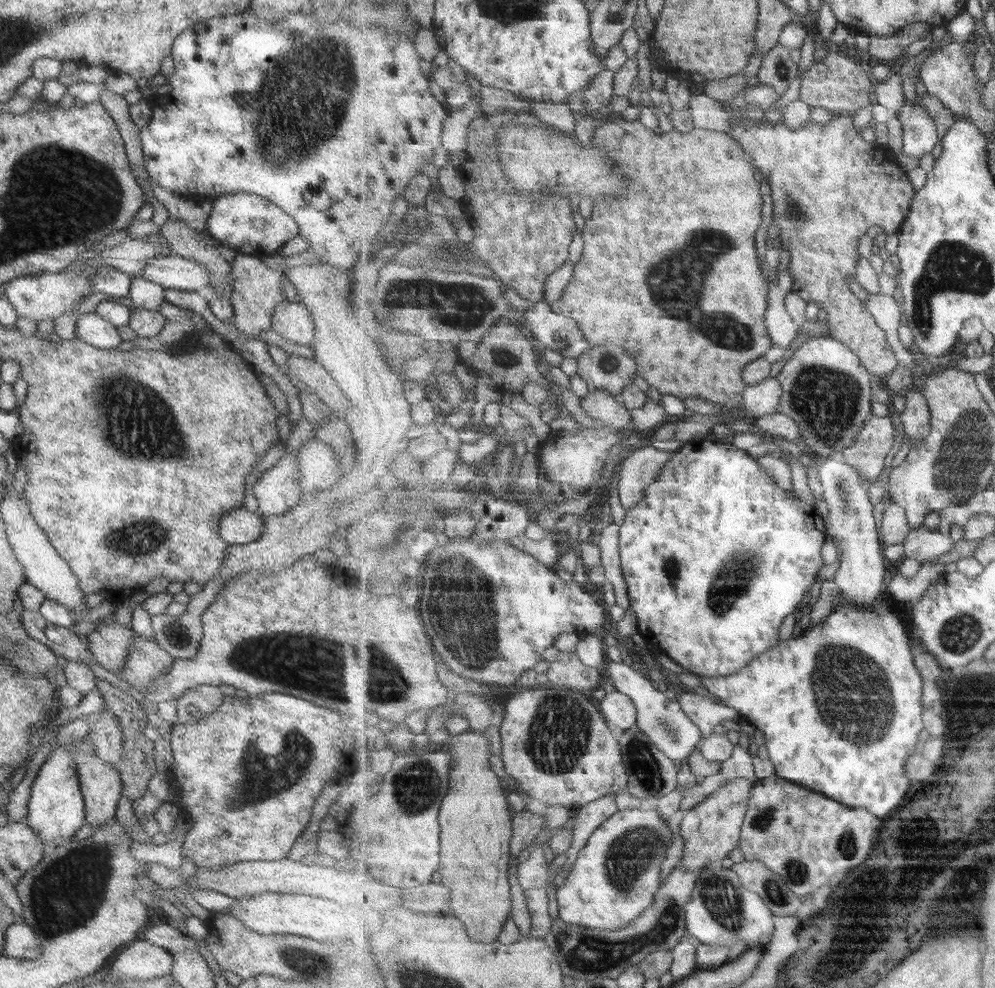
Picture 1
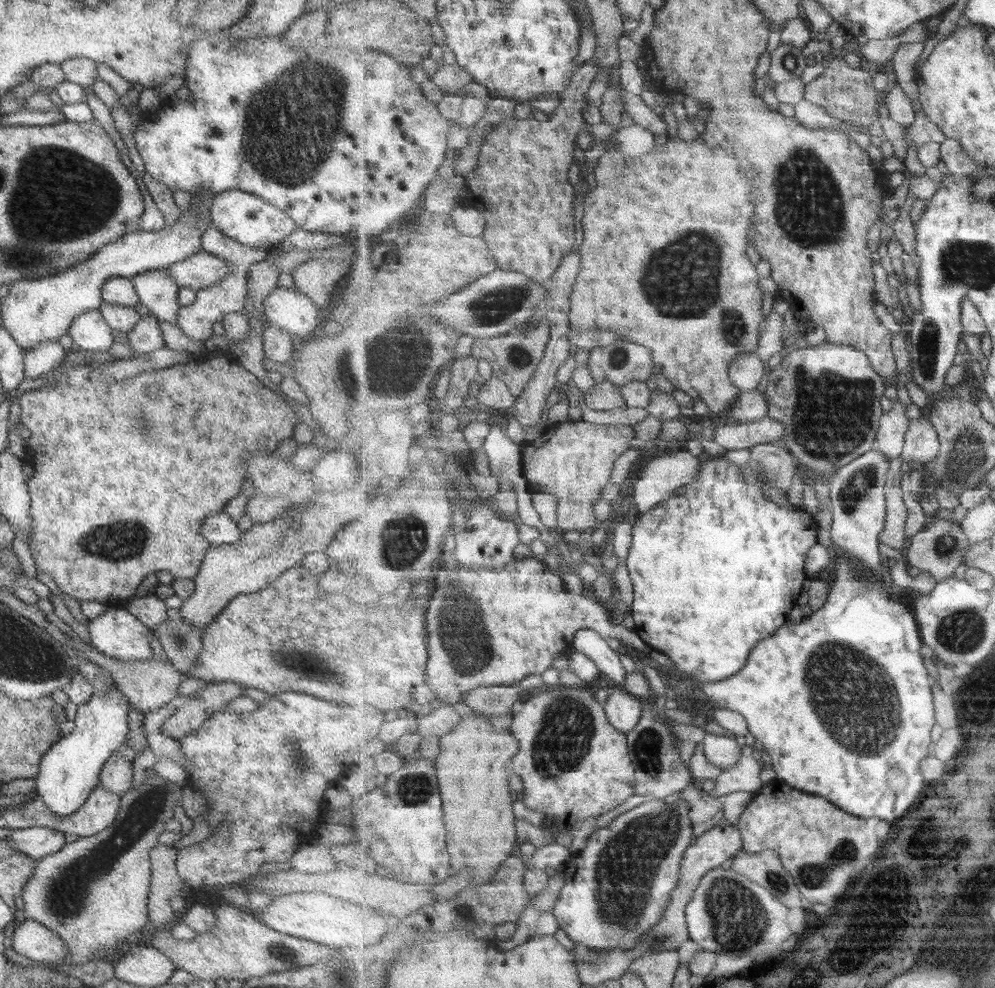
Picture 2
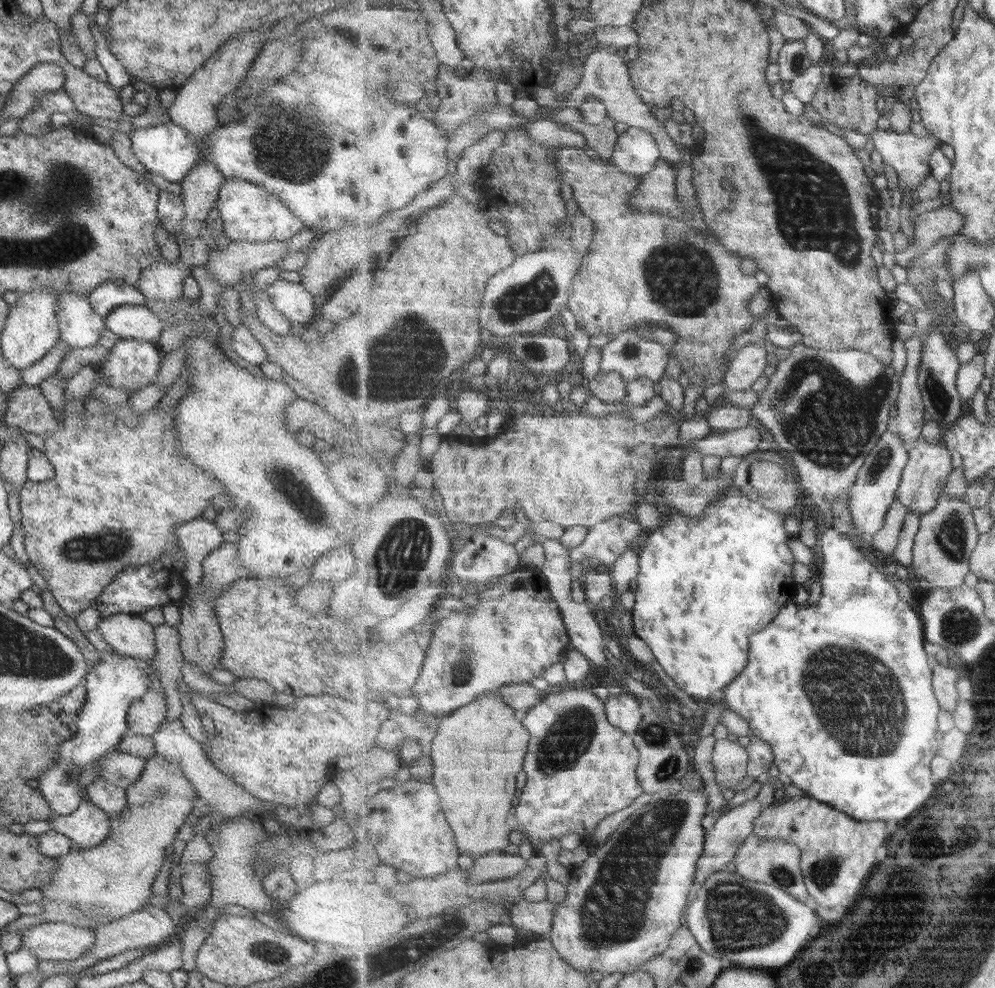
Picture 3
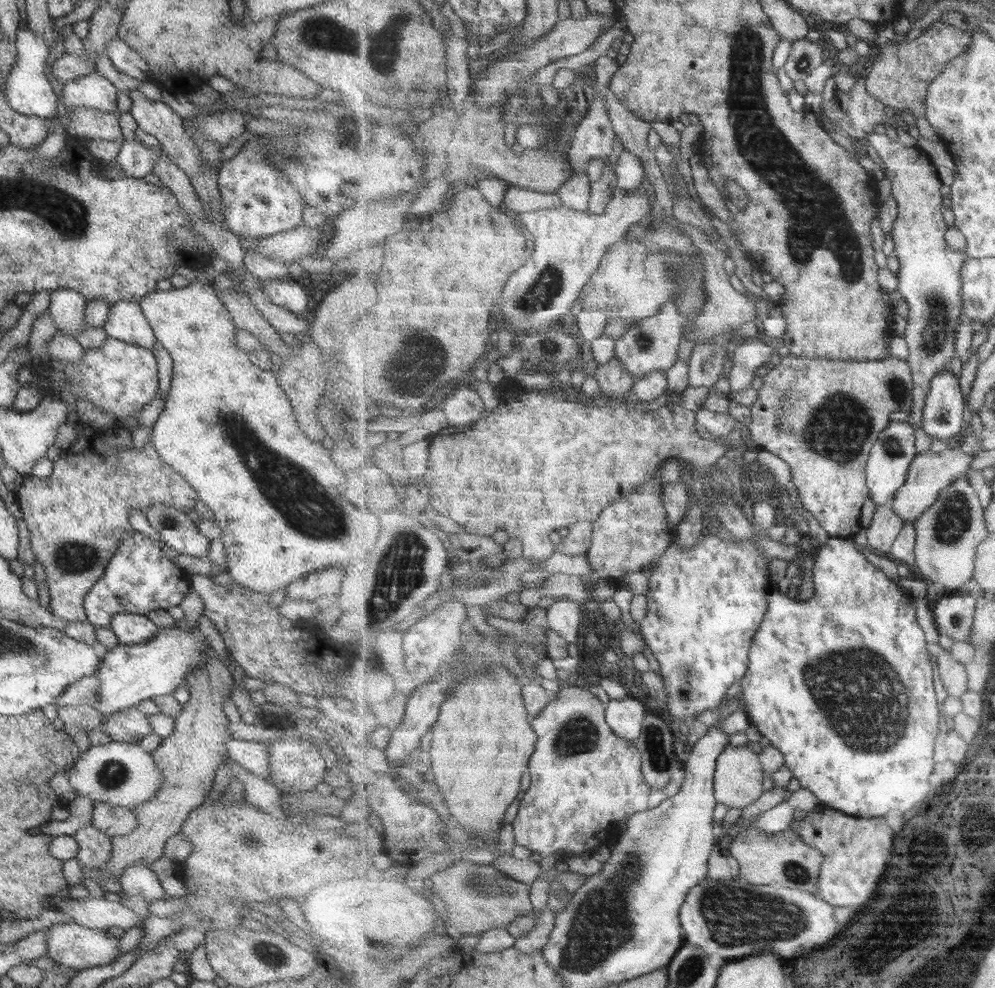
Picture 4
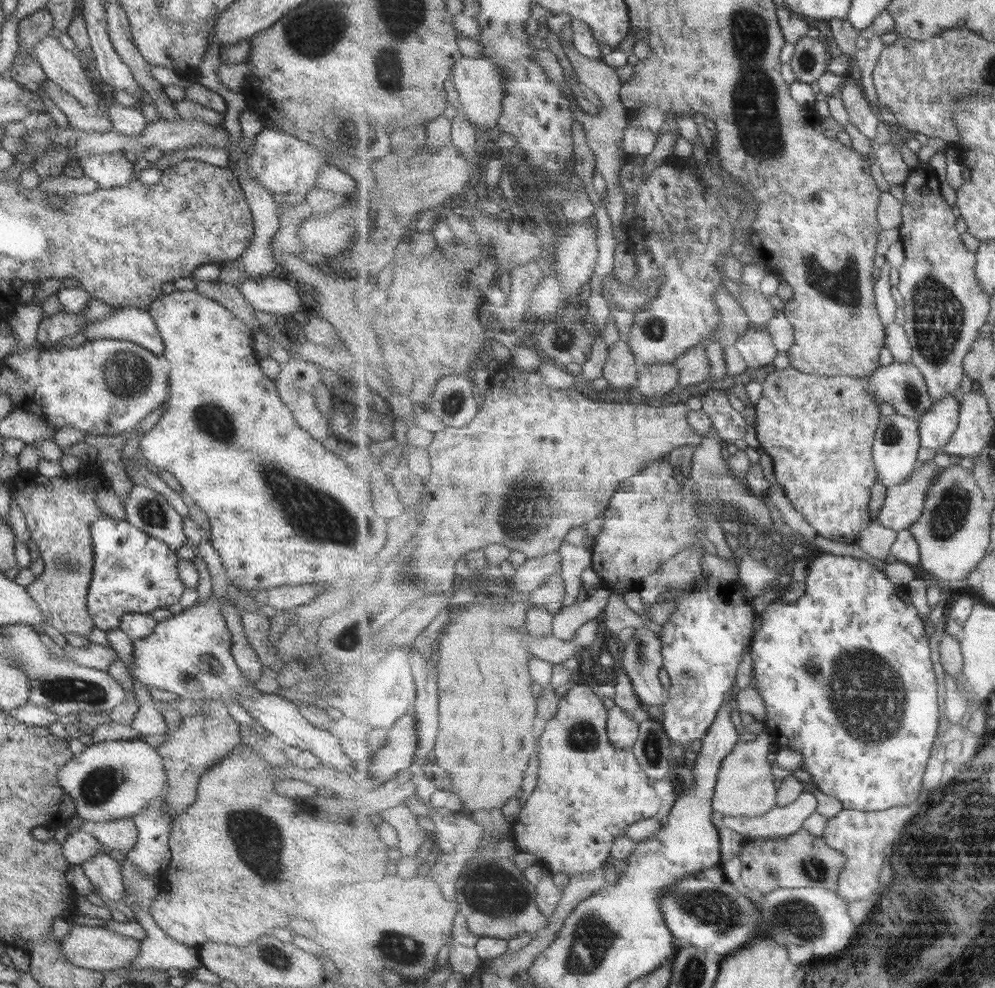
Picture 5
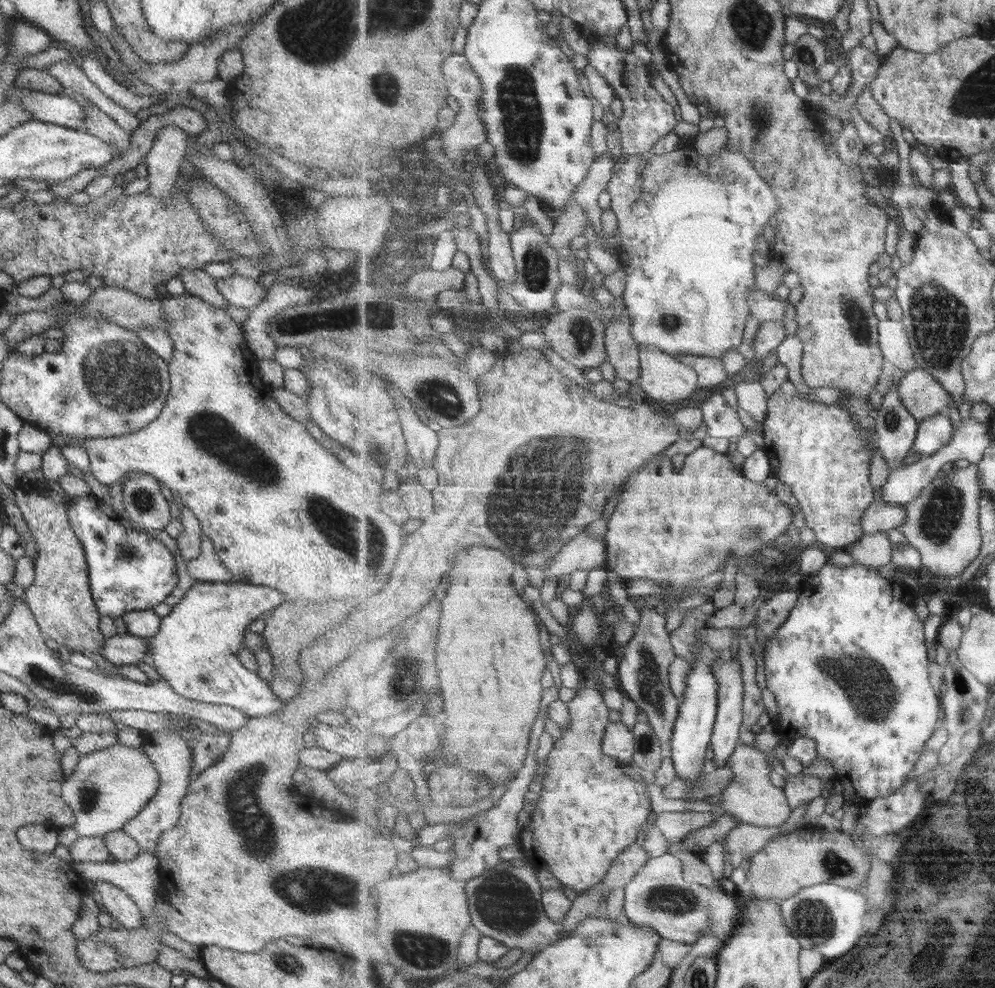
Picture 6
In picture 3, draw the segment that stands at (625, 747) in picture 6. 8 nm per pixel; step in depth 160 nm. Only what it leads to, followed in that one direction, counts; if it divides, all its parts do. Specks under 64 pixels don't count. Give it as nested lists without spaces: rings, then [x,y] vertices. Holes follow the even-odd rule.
[[[630,692],[619,695],[609,695],[606,710],[609,722],[624,730],[633,738],[637,736],[640,724],[644,720],[637,697]]]

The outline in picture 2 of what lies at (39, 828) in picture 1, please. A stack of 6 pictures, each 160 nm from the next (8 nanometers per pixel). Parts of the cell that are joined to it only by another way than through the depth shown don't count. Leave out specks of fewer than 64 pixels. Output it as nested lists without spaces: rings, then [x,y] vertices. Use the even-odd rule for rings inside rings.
[[[113,682],[114,687],[104,695],[92,694],[91,699],[84,705],[76,706],[73,729],[59,737],[43,754],[38,764],[37,776],[33,779],[36,786],[36,796],[45,803],[50,816],[69,817],[88,797],[88,794],[98,786],[99,771],[103,763],[112,753],[118,751],[126,740],[129,727],[127,725],[128,701],[126,696]]]

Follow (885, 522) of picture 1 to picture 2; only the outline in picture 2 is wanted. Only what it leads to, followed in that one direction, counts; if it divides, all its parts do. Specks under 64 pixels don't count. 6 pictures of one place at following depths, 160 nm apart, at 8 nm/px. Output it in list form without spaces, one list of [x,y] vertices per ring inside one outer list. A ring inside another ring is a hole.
[[[903,458],[891,460],[891,468],[887,472],[887,514],[884,532],[880,534],[880,542],[902,552],[906,541],[906,522],[909,509],[905,504],[901,482],[903,482]]]

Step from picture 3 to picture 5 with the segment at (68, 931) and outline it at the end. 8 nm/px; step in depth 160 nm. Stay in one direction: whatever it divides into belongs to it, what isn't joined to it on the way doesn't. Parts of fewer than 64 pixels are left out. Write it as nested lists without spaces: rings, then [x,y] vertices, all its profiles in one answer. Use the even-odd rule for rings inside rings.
[[[73,925],[69,933],[59,941],[59,948],[67,962],[73,966],[91,970],[93,972],[109,972],[128,966],[132,959],[140,952],[140,942],[132,938],[125,938],[103,927]]]

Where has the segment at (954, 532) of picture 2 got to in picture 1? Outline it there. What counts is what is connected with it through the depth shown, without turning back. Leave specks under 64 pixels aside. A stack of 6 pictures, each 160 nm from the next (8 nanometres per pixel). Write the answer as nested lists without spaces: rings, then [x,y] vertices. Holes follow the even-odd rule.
[[[924,524],[913,528],[904,542],[906,557],[921,563],[931,563],[954,549],[949,535],[939,530],[930,529]]]

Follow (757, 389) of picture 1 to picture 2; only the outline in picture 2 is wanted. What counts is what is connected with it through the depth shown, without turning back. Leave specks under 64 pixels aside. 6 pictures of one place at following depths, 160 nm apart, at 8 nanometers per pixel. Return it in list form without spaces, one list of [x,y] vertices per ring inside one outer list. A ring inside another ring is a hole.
[[[757,389],[741,392],[732,407],[727,409],[731,423],[753,423],[768,416],[769,405],[764,393]]]

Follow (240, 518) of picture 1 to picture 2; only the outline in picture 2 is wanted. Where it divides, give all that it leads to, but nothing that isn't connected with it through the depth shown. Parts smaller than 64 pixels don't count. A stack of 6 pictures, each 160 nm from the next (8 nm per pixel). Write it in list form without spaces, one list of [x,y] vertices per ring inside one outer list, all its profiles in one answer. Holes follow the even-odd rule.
[[[219,511],[215,514],[207,515],[200,522],[198,533],[209,547],[217,547],[235,542],[241,532],[237,529],[237,525],[233,520]]]

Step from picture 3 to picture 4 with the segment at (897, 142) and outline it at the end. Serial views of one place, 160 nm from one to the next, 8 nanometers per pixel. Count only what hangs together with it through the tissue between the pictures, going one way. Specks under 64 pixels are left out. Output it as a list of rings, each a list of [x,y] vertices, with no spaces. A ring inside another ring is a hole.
[[[876,130],[865,138],[865,140],[876,150],[879,158],[885,165],[884,176],[892,182],[892,196],[898,206],[898,219],[895,222],[892,238],[900,263],[897,271],[899,281],[898,292],[904,297],[908,305],[908,323],[904,337],[910,348],[909,358],[906,360],[912,368],[914,380],[914,403],[908,414],[908,423],[917,429],[923,428],[924,408],[926,398],[933,379],[944,368],[949,368],[949,362],[956,354],[956,340],[958,339],[958,328],[962,322],[964,309],[962,295],[962,270],[966,263],[968,254],[965,249],[961,251],[951,250],[945,242],[945,234],[949,230],[945,218],[943,218],[943,194],[941,186],[943,181],[937,167],[931,163],[931,158],[916,145],[907,147],[900,141],[893,140],[890,136]]]

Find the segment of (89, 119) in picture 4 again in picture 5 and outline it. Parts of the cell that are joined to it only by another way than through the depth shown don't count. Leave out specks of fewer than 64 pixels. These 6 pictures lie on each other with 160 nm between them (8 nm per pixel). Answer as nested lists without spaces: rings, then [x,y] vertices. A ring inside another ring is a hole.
[[[48,79],[41,82],[41,92],[57,108],[60,108],[67,119],[69,127],[89,132],[107,132],[112,130],[110,120],[103,111],[103,108],[100,109],[98,114],[93,116],[90,112],[82,108],[75,99],[69,97],[67,92],[64,92],[57,84],[50,82]]]

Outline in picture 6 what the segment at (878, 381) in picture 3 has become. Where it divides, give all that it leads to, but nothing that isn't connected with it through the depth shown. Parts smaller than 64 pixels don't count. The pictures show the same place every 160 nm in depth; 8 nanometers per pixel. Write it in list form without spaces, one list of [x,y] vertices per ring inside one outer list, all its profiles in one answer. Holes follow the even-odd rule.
[[[920,367],[901,375],[897,386],[904,405],[920,424],[943,412],[951,395],[930,372]],[[790,377],[768,399],[768,415],[762,433],[772,474],[791,488],[804,513],[806,526],[814,531],[817,540],[836,550],[849,549],[859,541],[864,535],[862,516],[877,501],[877,492],[870,480],[871,462],[878,451],[874,435],[863,429],[857,417],[842,404],[801,398],[800,390]]]

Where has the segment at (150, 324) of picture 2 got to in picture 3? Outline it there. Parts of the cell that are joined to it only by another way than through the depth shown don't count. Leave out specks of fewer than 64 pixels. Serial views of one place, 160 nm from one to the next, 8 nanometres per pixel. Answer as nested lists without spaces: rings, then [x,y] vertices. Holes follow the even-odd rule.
[[[119,339],[102,362],[106,385],[122,388],[129,396],[156,379],[162,356],[158,347],[144,340]]]

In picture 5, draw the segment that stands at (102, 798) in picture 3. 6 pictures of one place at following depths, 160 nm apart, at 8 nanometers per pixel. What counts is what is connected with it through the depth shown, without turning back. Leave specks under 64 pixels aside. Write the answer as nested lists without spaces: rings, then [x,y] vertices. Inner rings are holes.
[[[130,818],[95,822],[87,830],[110,852],[118,850],[126,854],[136,841],[136,828]]]

